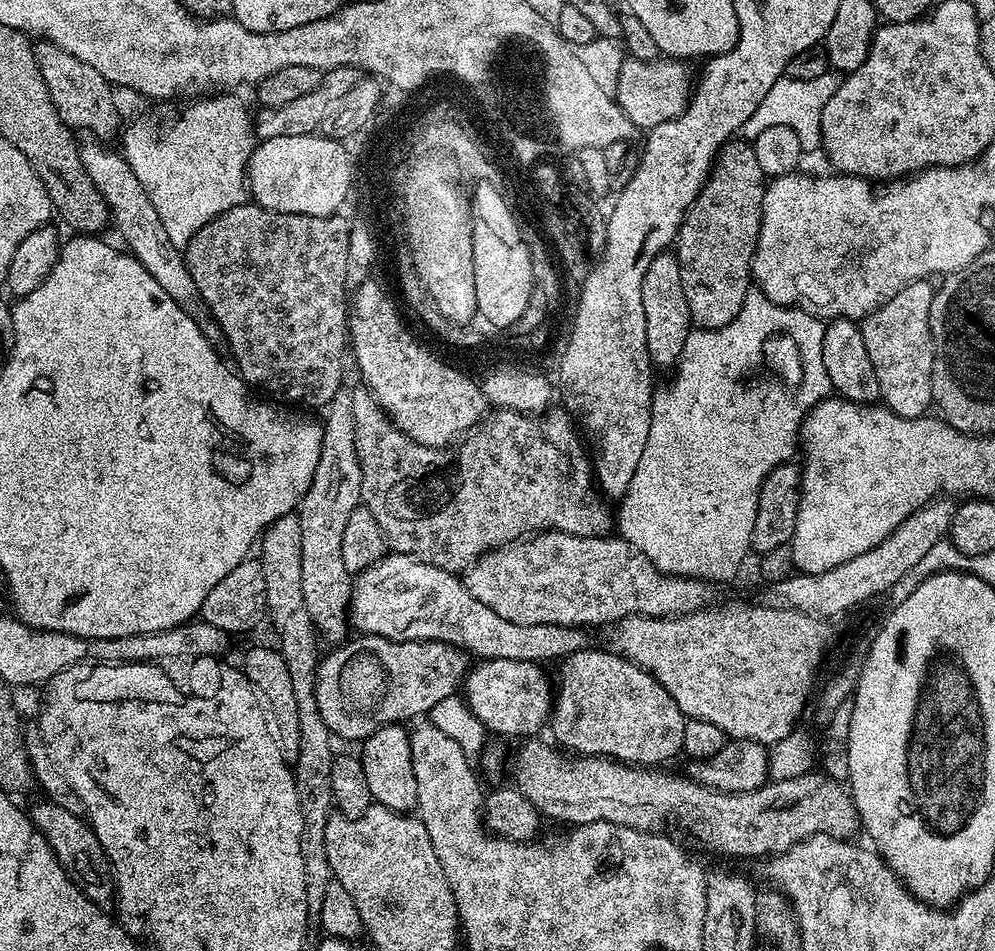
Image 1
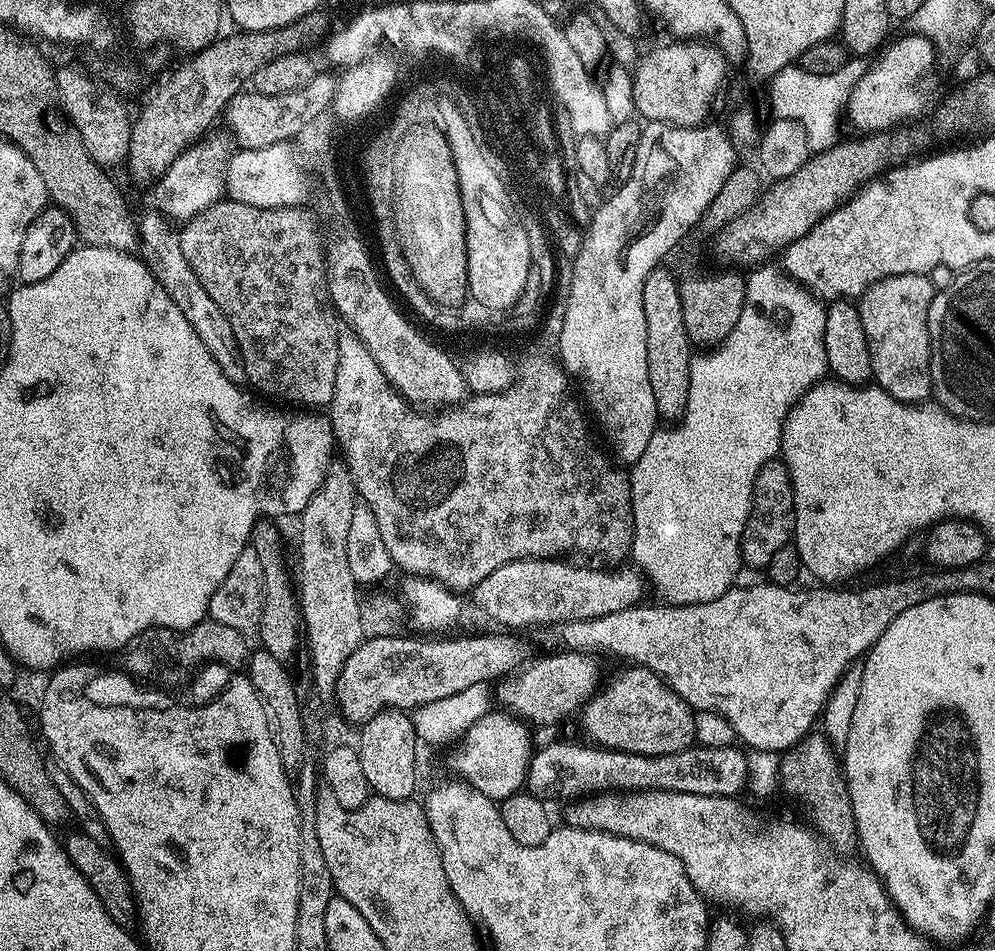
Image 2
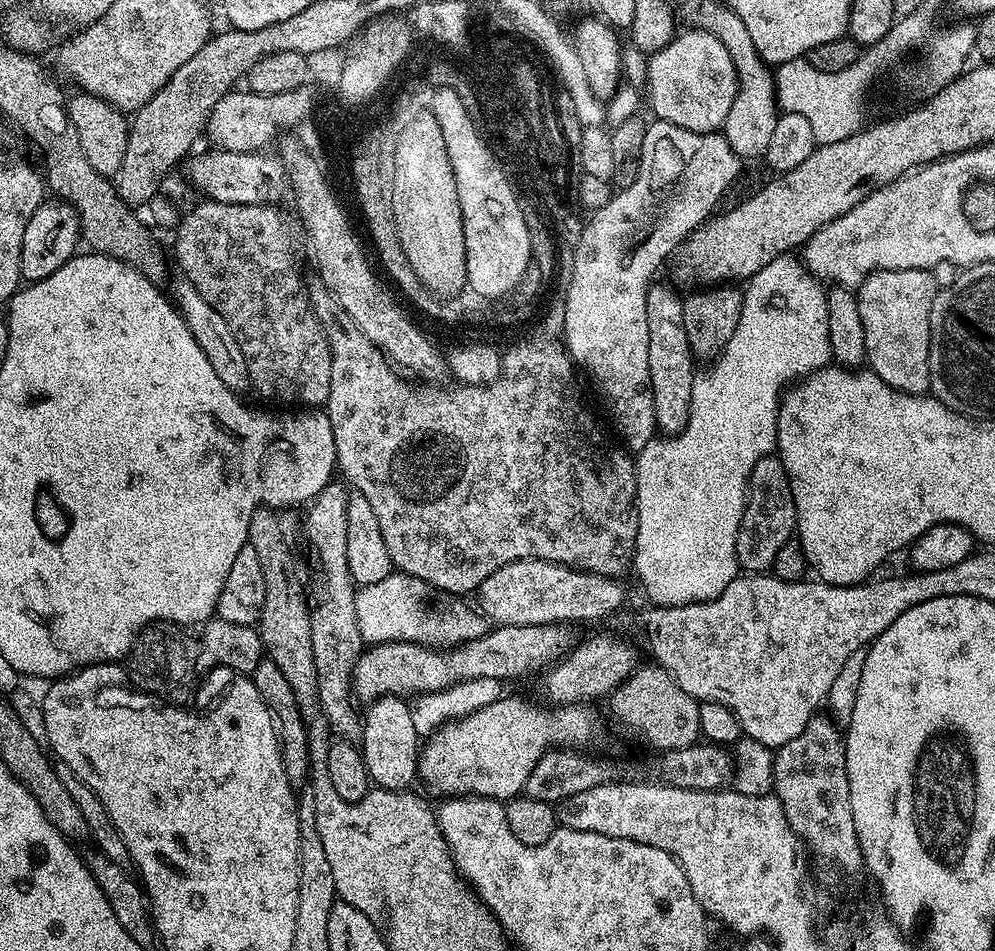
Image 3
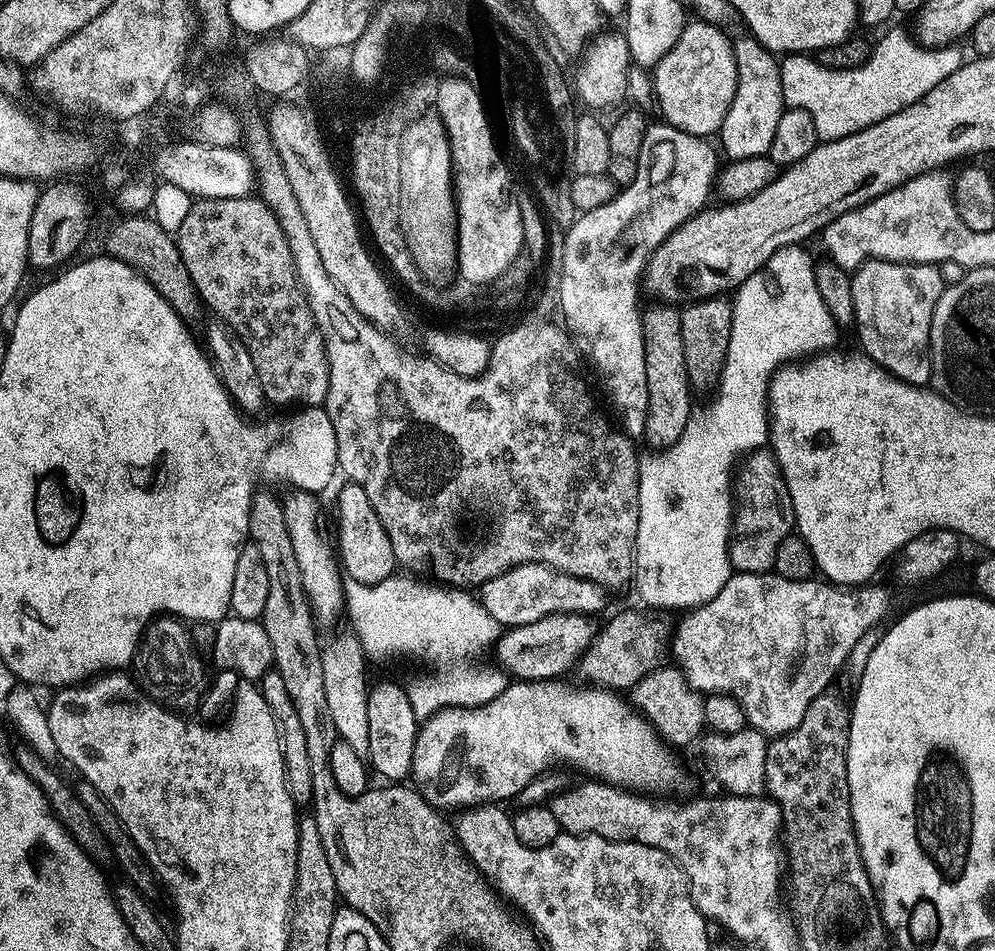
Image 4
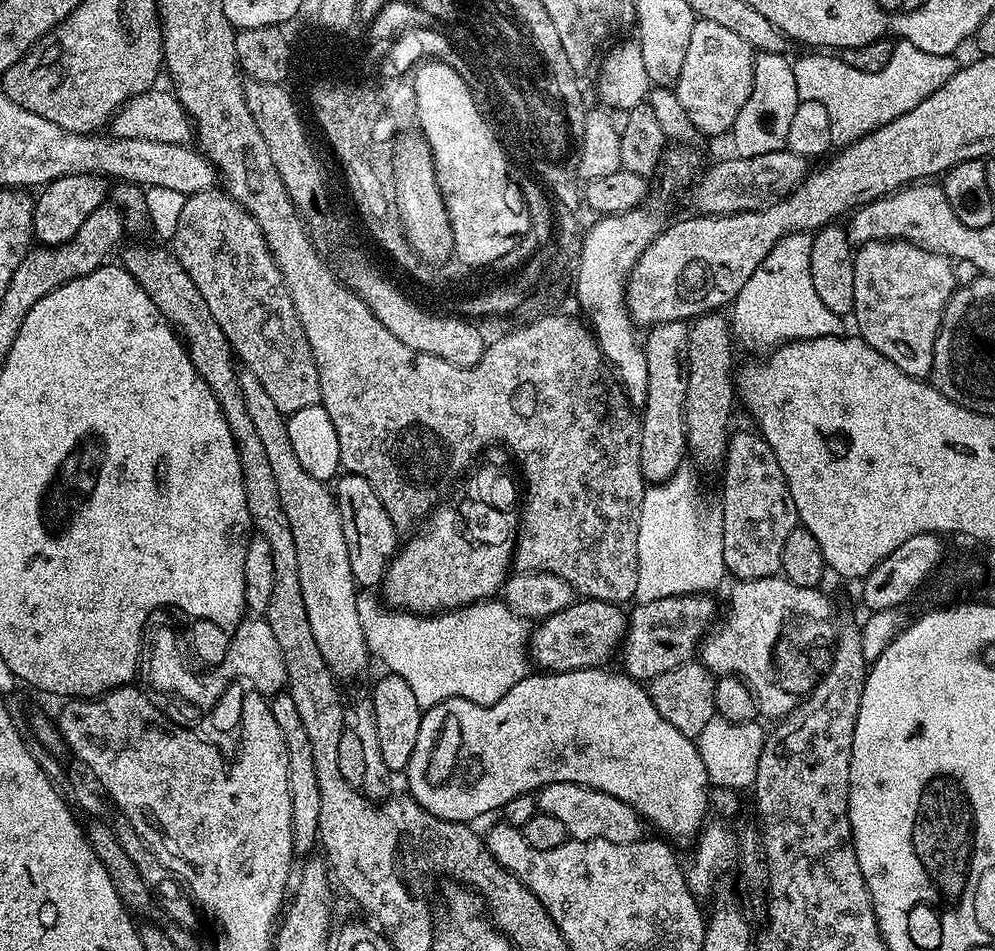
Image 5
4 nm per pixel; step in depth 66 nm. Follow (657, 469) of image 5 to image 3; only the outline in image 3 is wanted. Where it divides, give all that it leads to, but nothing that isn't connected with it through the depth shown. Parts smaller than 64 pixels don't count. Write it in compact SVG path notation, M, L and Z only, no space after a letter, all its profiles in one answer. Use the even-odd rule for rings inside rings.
M653 283L646 294L646 330L650 330L650 386L654 398L654 414L656 426L661 433L675 434L683 430L688 421L692 405L692 383L696 381L697 373L692 372L694 357L690 350L690 342L686 338L684 325L684 301L681 293L667 288L664 284Z

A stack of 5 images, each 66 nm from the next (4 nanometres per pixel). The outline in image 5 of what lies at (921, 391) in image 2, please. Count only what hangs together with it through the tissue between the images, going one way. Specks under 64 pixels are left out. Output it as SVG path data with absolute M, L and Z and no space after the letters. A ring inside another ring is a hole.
M871 240L855 249L854 266L854 306L856 328L861 340L865 340L878 354L882 354L898 370L908 376L924 378L931 373L934 358L934 342L944 317L944 307L956 291L956 270L953 261L941 252L931 252L928 248L919 248L909 240Z

